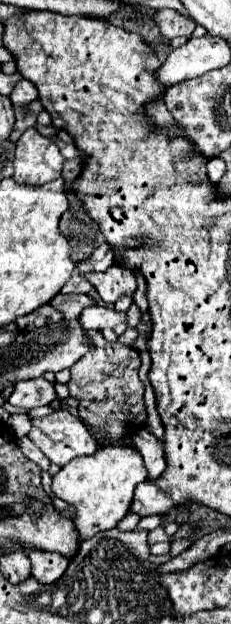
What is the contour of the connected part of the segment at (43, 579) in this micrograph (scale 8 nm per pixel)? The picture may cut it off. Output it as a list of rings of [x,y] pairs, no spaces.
[[[36,550],[36,554],[32,554],[28,558],[32,562],[32,576],[40,584],[56,582],[64,574],[64,570],[68,566],[66,558],[60,558],[60,554],[52,554],[52,552]]]

